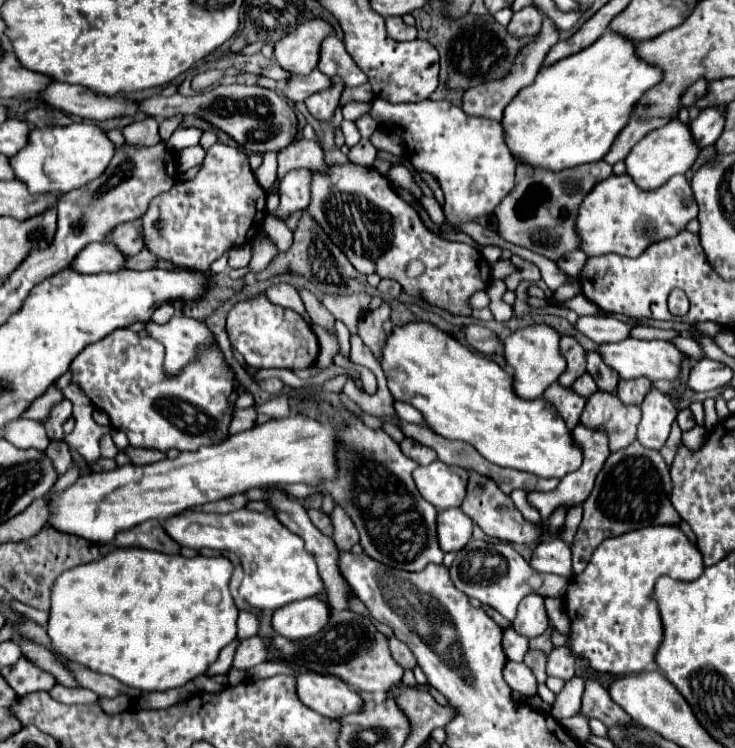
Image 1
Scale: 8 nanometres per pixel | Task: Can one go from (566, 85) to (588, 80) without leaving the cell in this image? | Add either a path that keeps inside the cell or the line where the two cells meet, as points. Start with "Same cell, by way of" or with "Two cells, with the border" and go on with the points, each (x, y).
Same cell, by way of (577, 83)

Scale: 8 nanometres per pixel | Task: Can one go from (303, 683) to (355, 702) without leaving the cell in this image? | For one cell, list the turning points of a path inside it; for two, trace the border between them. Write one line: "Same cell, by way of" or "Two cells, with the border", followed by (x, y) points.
Same cell, by way of (329, 692)

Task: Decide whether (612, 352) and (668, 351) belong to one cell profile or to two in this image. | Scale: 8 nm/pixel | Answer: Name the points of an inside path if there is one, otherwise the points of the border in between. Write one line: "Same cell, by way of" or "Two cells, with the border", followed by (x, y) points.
Same cell, by way of (639, 354)

